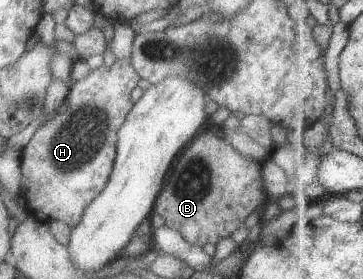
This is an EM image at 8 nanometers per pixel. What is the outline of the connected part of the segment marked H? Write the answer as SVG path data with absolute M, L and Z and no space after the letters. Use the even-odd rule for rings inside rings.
M130 58L115 59L107 68L103 64L91 69L87 76L69 84L66 108L47 119L20 152L20 196L25 199L25 210L37 221L60 221L73 229L81 219L91 200L103 191L111 175L116 150L116 135L132 108L130 93L140 77L131 65Z

